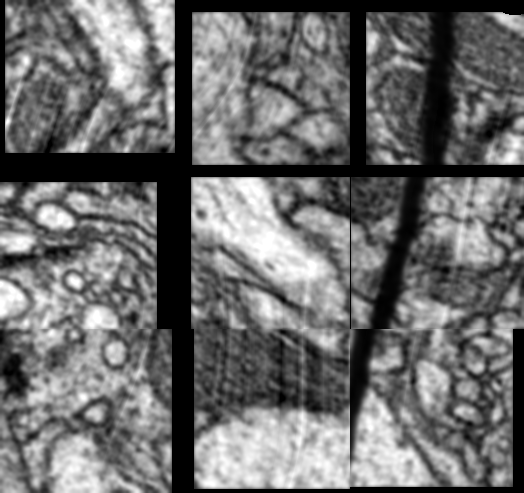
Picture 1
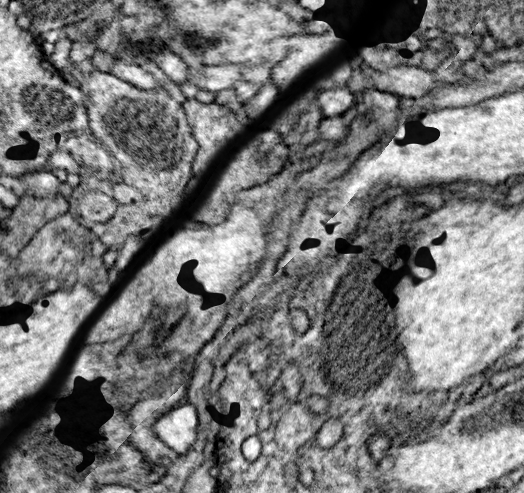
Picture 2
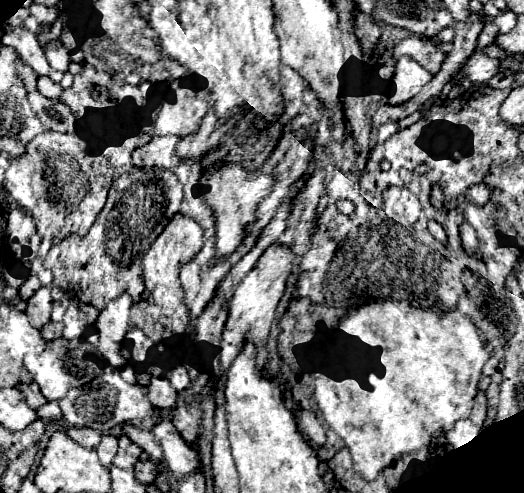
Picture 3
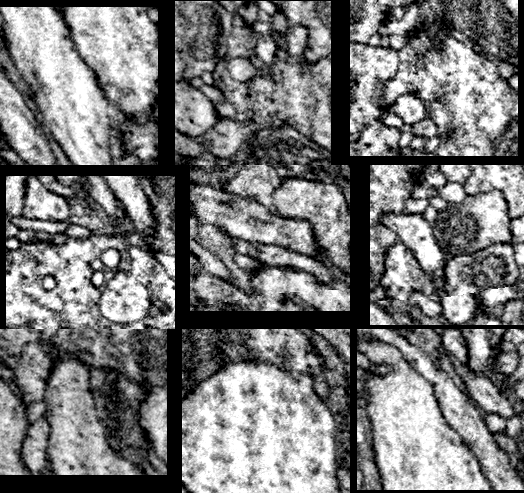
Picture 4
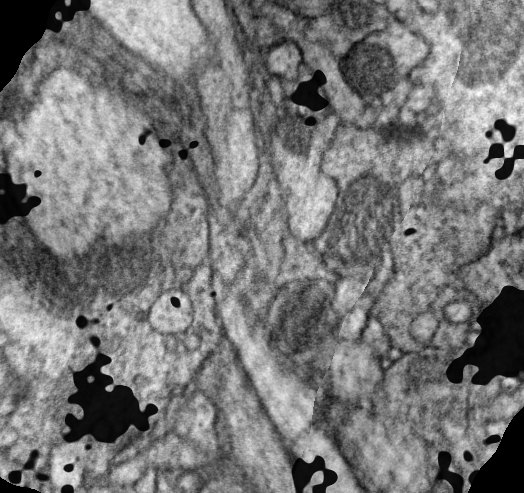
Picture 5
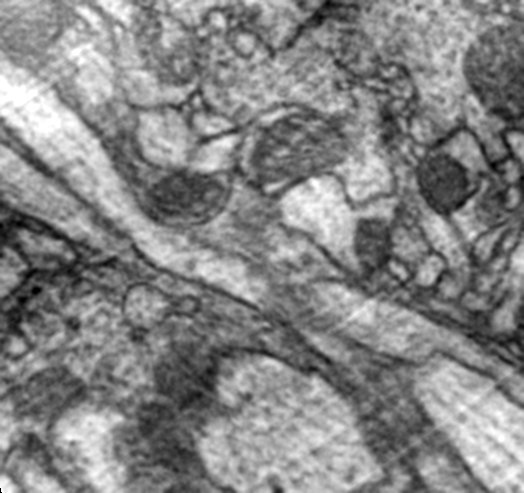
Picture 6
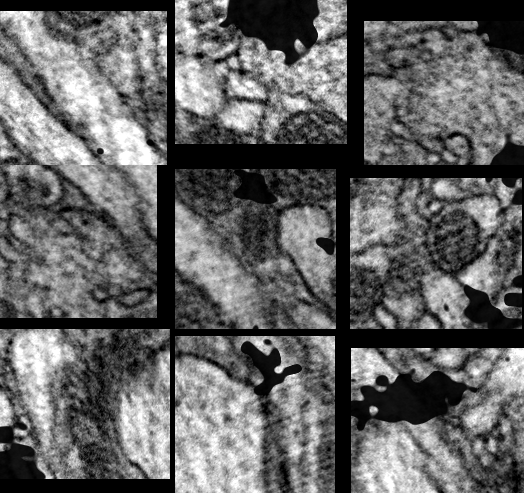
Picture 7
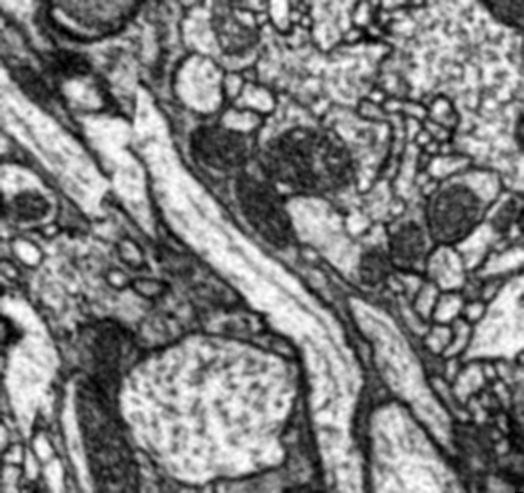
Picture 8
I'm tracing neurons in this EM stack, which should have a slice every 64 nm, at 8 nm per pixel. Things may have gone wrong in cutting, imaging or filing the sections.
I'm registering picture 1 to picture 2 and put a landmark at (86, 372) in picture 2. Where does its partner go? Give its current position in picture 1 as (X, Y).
(128, 100)

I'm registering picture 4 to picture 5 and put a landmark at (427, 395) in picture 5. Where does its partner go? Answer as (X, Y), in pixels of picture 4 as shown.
(183, 29)

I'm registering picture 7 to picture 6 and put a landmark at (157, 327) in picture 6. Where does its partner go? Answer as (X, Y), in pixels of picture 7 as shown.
(123, 297)

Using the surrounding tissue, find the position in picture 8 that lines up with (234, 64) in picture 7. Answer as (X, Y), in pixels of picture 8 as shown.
(249, 76)

